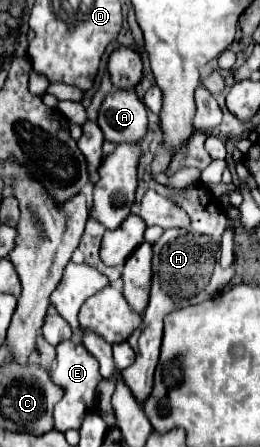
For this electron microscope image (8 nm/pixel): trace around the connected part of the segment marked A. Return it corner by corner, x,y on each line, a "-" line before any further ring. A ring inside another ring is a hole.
135,89
111,91
99,109
99,127
105,141
141,141
147,131
147,107
139,101

